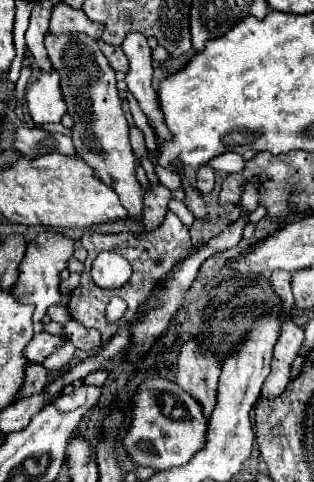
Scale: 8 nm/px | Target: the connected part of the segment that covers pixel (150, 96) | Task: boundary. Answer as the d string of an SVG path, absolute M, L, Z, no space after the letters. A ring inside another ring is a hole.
M130 31L122 43L122 51L130 61L130 71L126 73L128 89L138 99L142 111L158 135L170 137L166 135L166 125L162 123L162 113L158 111L156 91L152 89L152 49L146 37L138 31Z

